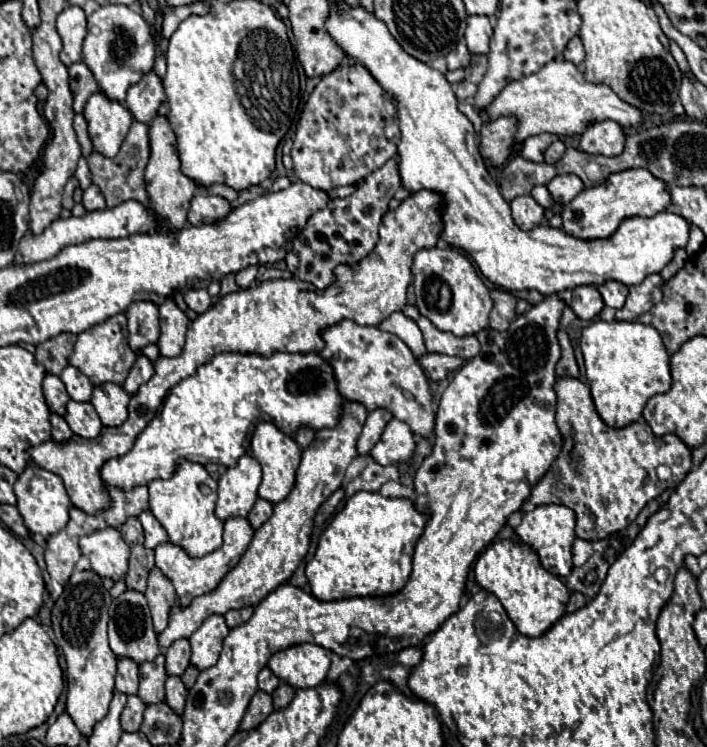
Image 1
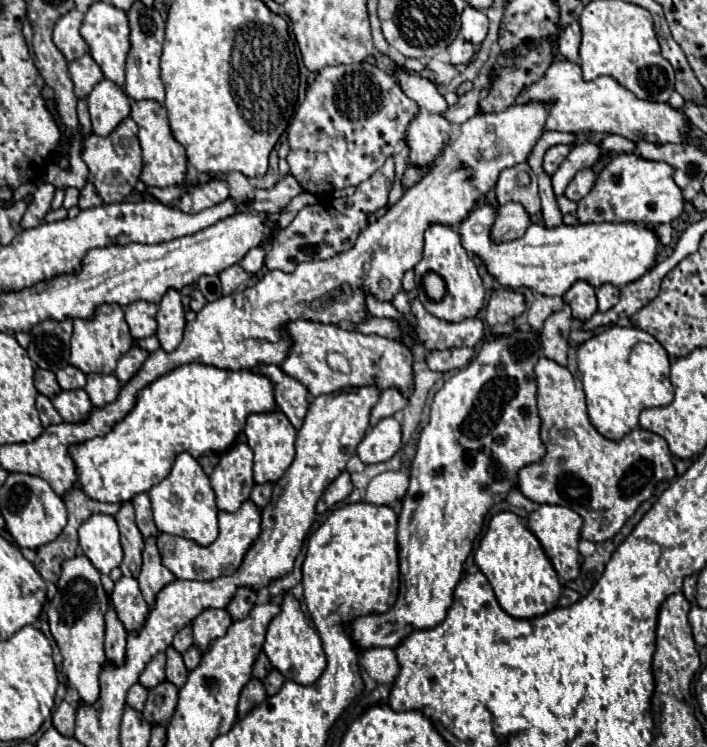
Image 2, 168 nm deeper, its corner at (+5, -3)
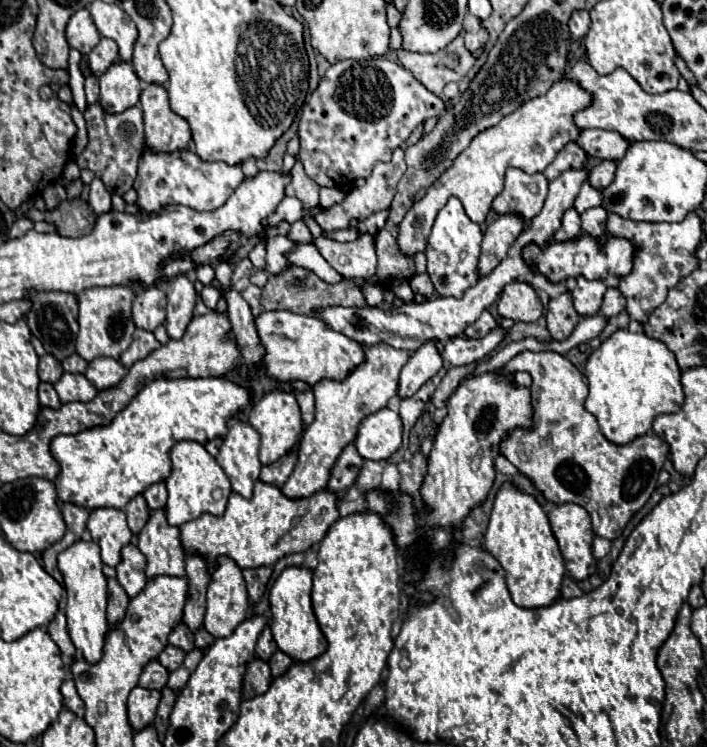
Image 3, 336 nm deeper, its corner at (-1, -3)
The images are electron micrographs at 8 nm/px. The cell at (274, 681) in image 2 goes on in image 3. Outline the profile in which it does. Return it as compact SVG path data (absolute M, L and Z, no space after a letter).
M275 651L275 653L271 655L271 659L269 659L271 675L273 675L273 677L277 677L277 675L285 673L285 669L289 669L289 665L291 665L291 663L293 663L293 659L291 659L287 653L283 653L283 651Z

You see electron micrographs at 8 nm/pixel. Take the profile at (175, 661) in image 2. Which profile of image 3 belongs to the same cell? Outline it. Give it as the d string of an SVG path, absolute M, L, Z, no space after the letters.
M179 623L171 633L169 633L169 643L175 645L175 647L181 647L183 651L189 651L195 647L195 641L193 641L193 631L185 625L185 623Z

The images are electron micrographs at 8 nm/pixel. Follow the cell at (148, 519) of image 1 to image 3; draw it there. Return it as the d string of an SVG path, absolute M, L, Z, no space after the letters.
M159 481L159 483L151 485L143 495L145 495L145 499L147 499L149 509L161 509L161 507L165 507L165 501L167 501L165 481Z

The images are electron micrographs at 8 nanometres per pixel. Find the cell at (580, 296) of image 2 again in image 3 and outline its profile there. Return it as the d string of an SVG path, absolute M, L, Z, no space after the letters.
M577 277L577 287L571 291L577 313L583 317L595 315L601 307L605 291L607 291L607 285L601 279L589 281L585 277Z

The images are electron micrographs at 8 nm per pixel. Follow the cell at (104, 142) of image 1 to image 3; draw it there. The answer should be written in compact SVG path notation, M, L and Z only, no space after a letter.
M115 61L101 75L101 99L103 109L111 113L121 113L129 105L137 105L141 95L141 79L137 77L129 61Z

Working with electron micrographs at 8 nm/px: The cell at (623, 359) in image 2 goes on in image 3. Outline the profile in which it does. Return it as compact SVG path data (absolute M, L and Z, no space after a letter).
M627 329L615 331L589 355L585 375L589 383L585 409L597 417L603 435L615 445L625 445L645 435L651 431L657 415L677 413L685 401L681 369L675 355L661 341L645 333L631 333Z

